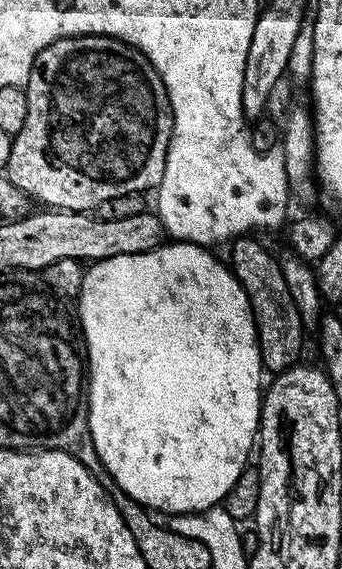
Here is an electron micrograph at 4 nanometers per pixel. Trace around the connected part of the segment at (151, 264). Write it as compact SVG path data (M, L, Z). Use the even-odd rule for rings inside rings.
M166 242L161 246L141 252L140 254L120 254L116 258L104 258L103 260L95 260L86 268L86 277L84 278L84 286L82 292L76 297L76 316L80 321L80 331L84 341L84 355L88 361L88 391L90 394L90 433L92 434L92 442L96 446L96 454L100 458L100 462L108 470L108 474L112 474L112 478L116 482L116 486L120 486L120 490L124 490L124 494L128 494L141 504L147 510L153 510L155 513L166 512L170 516L182 516L186 512L206 512L208 509L221 505L226 499L228 490L232 490L236 478L240 478L240 474L246 469L248 458L248 450L251 449L253 440L259 435L260 421L262 419L262 398L264 395L264 387L261 384L261 378L264 375L262 366L262 355L258 349L258 331L254 325L254 315L250 309L250 299L248 294L242 289L242 284L233 271L225 263L222 264L213 256L209 247L200 244L184 244L181 242Z

